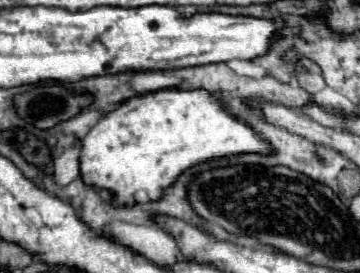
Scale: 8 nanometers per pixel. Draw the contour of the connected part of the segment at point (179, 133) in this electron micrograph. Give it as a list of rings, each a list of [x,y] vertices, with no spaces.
[[[162,89],[126,99],[118,109],[104,113],[98,123],[80,139],[80,177],[88,187],[110,191],[112,207],[134,207],[136,193],[144,191],[148,201],[160,201],[164,191],[172,187],[178,177],[200,163],[208,163],[222,157],[258,153],[272,155],[274,147],[268,139],[260,137],[258,131],[226,109],[224,101],[206,89]]]

